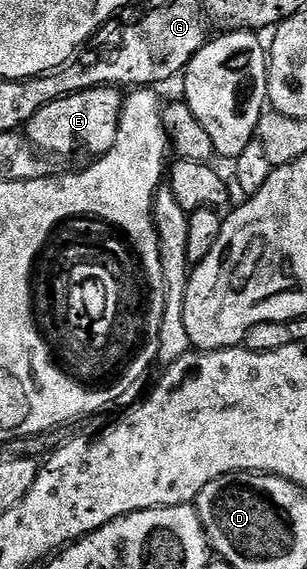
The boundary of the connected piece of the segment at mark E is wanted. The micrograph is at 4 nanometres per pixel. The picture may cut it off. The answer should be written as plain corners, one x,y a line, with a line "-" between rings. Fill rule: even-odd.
93,88
56,102
48,102
44,110
36,110
26,124
24,135
39,153
47,157
70,156
74,148
91,152
91,157
107,156
116,146
116,134
120,126
123,93
118,88

